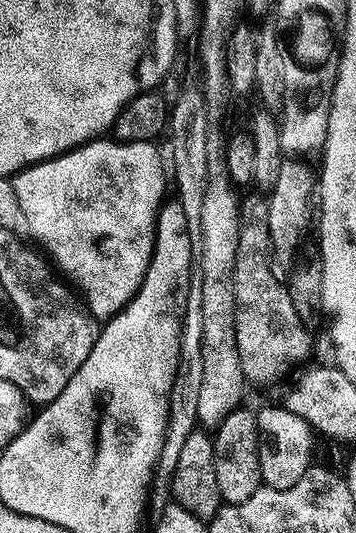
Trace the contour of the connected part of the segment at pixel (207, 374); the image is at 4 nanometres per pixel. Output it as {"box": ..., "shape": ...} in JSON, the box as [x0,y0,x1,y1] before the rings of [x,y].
{"box":[196,159,248,430],"shape":[[[211,159],[210,175],[207,190],[204,192],[204,204],[200,217],[200,229],[203,231],[203,254],[196,264],[202,271],[202,285],[196,292],[202,295],[202,332],[200,331],[200,358],[204,358],[204,374],[200,385],[198,404],[198,423],[203,429],[217,430],[220,422],[232,414],[243,403],[242,391],[248,387],[248,381],[242,374],[240,366],[240,350],[236,350],[236,294],[234,293],[234,267],[236,266],[236,242],[240,232],[240,196],[237,196],[235,185],[231,184],[229,176],[224,171],[221,159]]]}

